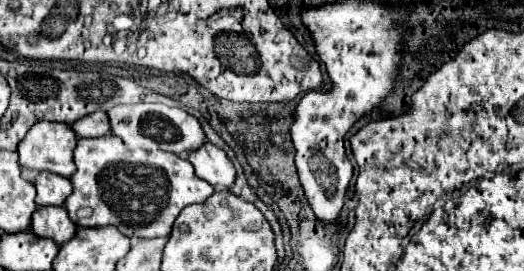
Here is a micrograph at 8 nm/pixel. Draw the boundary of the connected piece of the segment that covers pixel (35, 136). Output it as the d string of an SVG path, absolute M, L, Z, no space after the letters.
M39 122L19 142L19 162L23 168L47 170L71 178L75 174L73 148L77 144L75 130L65 122Z

